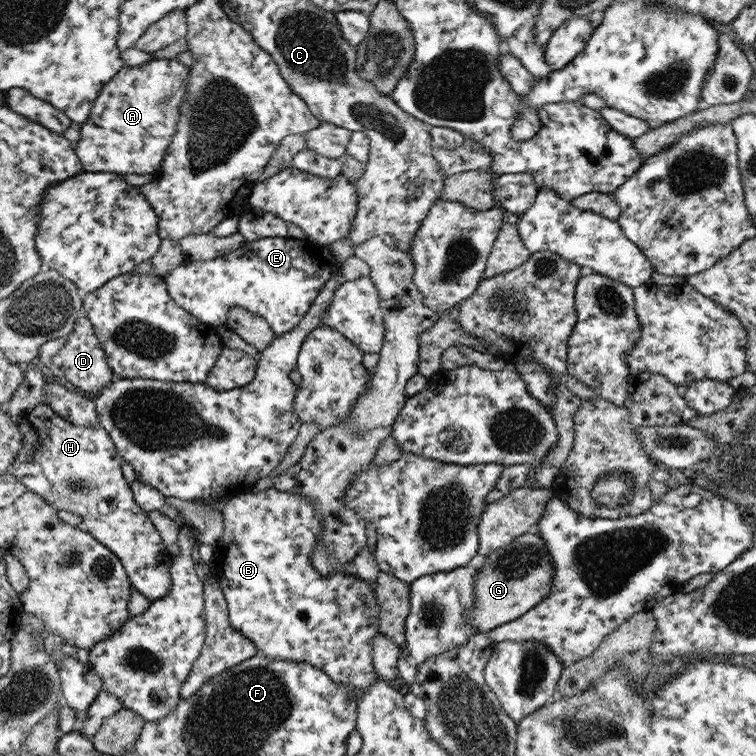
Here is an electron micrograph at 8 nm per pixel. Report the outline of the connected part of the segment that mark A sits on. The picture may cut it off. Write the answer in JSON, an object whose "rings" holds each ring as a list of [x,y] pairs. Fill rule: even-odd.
{"rings":[[[175,58],[152,59],[140,66],[124,65],[104,85],[88,120],[80,125],[81,140],[74,148],[85,171],[155,175],[178,130],[180,105],[190,79],[188,71],[190,68]]]}

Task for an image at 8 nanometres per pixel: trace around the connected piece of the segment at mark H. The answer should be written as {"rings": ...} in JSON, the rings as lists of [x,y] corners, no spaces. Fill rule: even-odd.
{"rings":[[[46,402],[36,405],[34,408],[31,408],[31,410],[23,411],[16,419],[16,423],[18,424],[18,427],[20,427],[20,432],[23,432],[24,441],[22,441],[20,451],[18,451],[18,454],[14,457],[14,461],[12,461],[11,466],[14,468],[14,471],[12,471],[11,474],[14,475],[26,488],[28,488],[28,490],[39,494],[47,503],[50,503],[57,509],[67,510],[68,512],[72,512],[73,514],[80,516],[84,530],[88,530],[88,532],[90,532],[96,540],[100,541],[100,543],[102,543],[105,547],[108,547],[108,549],[110,549],[110,551],[112,551],[116,556],[118,556],[118,559],[122,561],[124,570],[128,573],[130,584],[132,584],[134,589],[138,589],[140,594],[146,596],[146,598],[150,600],[158,598],[161,599],[164,595],[166,595],[166,593],[170,591],[170,587],[172,587],[172,578],[169,568],[173,562],[174,556],[169,554],[167,544],[164,540],[162,540],[156,526],[154,526],[152,521],[148,519],[148,512],[136,503],[134,493],[132,493],[132,489],[130,489],[130,484],[122,475],[122,464],[125,460],[122,456],[120,456],[120,454],[118,454],[116,445],[114,445],[112,437],[108,435],[108,431],[103,429],[99,424],[88,426],[75,425],[72,421],[69,421],[65,417],[59,416]]]}

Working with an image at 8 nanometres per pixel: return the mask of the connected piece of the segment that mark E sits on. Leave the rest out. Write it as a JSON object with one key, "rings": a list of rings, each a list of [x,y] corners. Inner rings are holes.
{"rings":[[[270,237],[255,241],[245,241],[244,244],[221,257],[204,261],[184,260],[164,279],[167,290],[174,302],[202,320],[214,325],[222,325],[228,316],[228,307],[240,305],[247,311],[258,315],[268,321],[276,336],[288,333],[302,321],[304,315],[310,310],[316,296],[324,288],[331,277],[340,270],[339,263],[327,246],[319,245],[311,239],[298,239],[292,237]]]}

